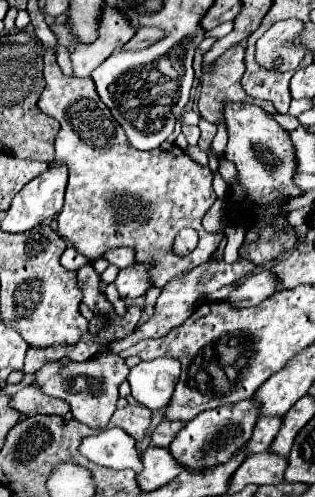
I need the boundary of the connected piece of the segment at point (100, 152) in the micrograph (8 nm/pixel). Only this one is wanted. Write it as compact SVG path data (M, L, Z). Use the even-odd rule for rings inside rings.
M46 48L44 54L44 80L46 80L46 88L38 100L38 108L60 122L60 132L54 142L54 160L50 162L50 166L64 164L68 168L68 188L66 188L64 208L58 214L58 234L64 236L68 242L72 242L72 246L88 260L96 260L96 254L106 254L108 250L114 248L132 246L136 250L136 260L156 264L150 276L154 286L160 288L166 286L170 280L182 276L182 272L190 272L190 268L204 264L210 258L210 254L218 248L220 240L224 238L224 226L228 224L222 222L222 228L218 232L206 232L202 226L202 218L216 202L216 192L212 190L214 176L210 168L198 166L184 150L168 142L164 142L156 150L130 148L120 124L112 120L110 110L98 98L94 80L64 76L50 48ZM186 226L198 230L200 242L190 254L178 256L172 250L174 238Z

